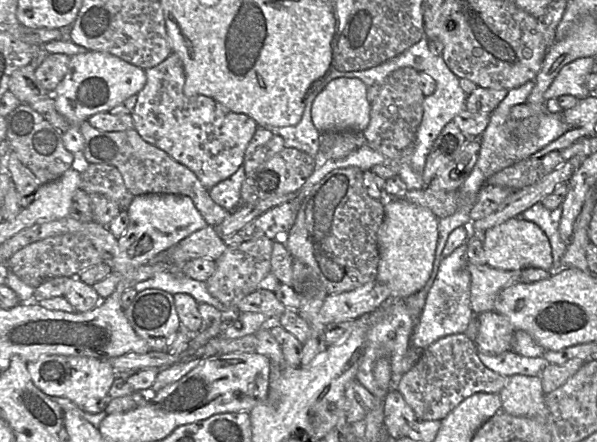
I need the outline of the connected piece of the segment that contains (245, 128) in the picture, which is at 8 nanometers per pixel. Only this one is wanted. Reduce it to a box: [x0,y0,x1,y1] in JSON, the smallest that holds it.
[131,53,258,190]

